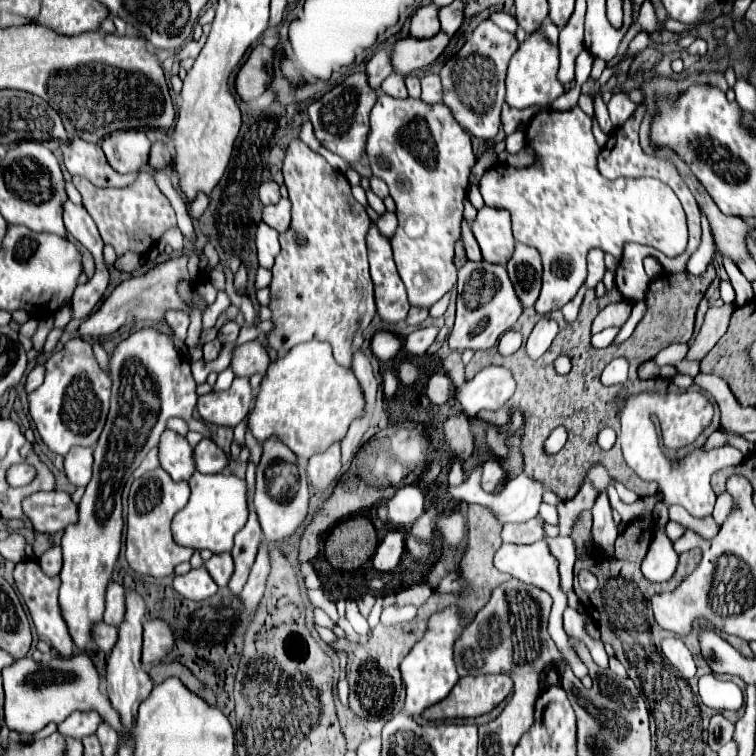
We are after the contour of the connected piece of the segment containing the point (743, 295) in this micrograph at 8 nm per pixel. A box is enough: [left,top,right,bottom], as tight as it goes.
[721,255,755,307]

